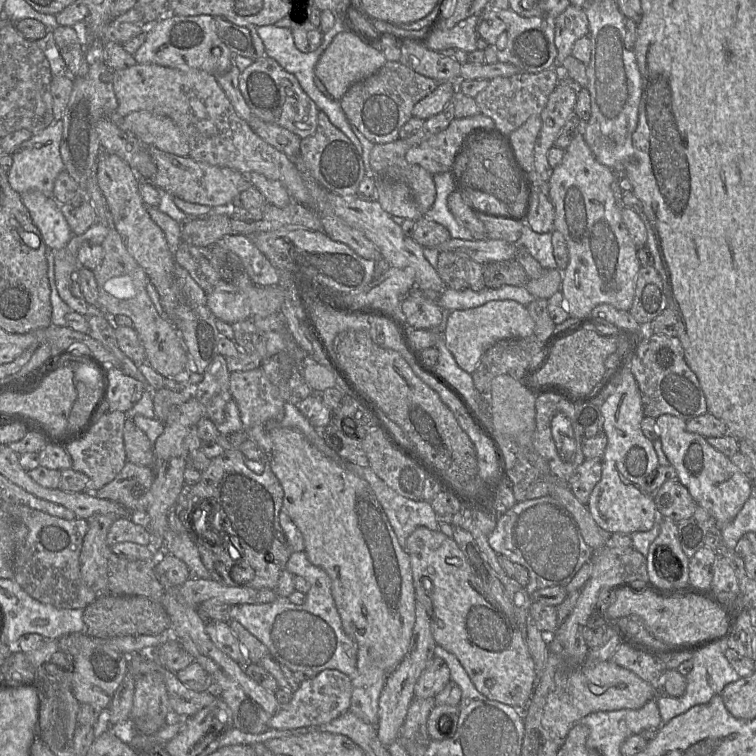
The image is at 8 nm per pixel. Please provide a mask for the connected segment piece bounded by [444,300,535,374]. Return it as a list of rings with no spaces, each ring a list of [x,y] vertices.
[[[495,300],[475,308],[453,310],[448,318],[444,338],[458,365],[472,374],[483,354],[496,342],[528,337],[533,334],[534,328],[535,322],[525,305],[514,300]]]

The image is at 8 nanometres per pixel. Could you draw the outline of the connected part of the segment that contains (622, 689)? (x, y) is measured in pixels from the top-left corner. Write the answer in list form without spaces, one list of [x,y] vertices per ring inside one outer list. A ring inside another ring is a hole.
[[[612,660],[583,665],[568,672],[562,670],[557,670],[557,688],[549,694],[542,717],[543,728],[558,744],[563,745],[572,726],[591,713],[639,709],[658,695],[656,687]]]

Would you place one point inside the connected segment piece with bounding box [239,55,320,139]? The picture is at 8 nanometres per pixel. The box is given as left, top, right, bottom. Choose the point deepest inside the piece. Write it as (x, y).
(274, 95)

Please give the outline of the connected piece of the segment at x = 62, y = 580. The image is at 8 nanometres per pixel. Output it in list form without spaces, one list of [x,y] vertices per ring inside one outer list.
[[[24,505],[12,506],[9,513],[27,527],[27,535],[17,545],[13,559],[13,579],[21,588],[37,601],[56,608],[85,609],[95,601],[96,594],[81,577],[79,562],[88,521],[65,520]]]

